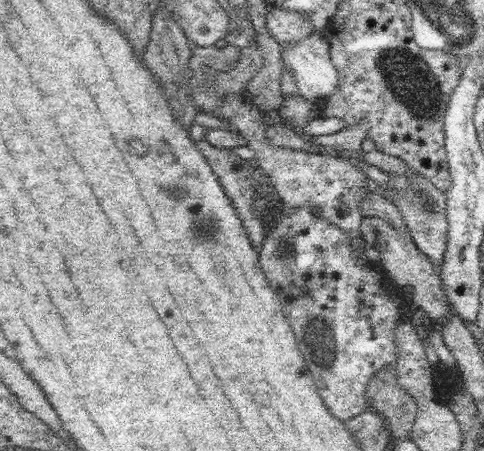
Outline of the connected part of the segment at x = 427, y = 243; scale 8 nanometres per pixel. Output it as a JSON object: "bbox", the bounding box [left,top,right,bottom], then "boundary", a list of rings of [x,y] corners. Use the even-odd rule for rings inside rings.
{"bbox":[383,168,448,274],"boundary":[[[408,168],[403,176],[396,173],[394,176],[390,175],[390,178],[389,187],[383,193],[387,194],[398,205],[412,240],[420,251],[424,251],[434,261],[436,271],[439,274],[447,243],[448,223],[445,209],[447,193],[435,188],[428,178],[424,178],[419,172],[414,172],[411,168]]]}

